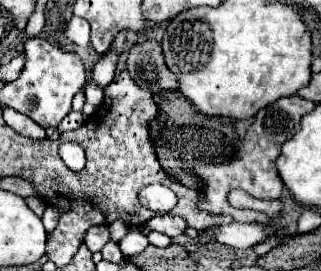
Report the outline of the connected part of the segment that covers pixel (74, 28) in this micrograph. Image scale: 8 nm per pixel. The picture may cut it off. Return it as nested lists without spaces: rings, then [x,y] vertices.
[[[73,16],[65,26],[63,26],[63,34],[75,42],[77,46],[87,46],[89,44],[89,22],[85,22],[83,18]]]

